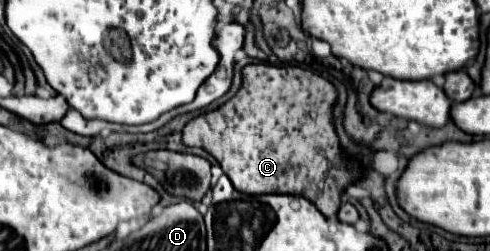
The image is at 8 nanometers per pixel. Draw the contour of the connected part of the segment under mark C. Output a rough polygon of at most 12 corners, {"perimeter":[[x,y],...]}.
{"perimeter":[[249,64],[183,128],[245,194],[335,216],[361,178],[333,130],[335,86]]}

